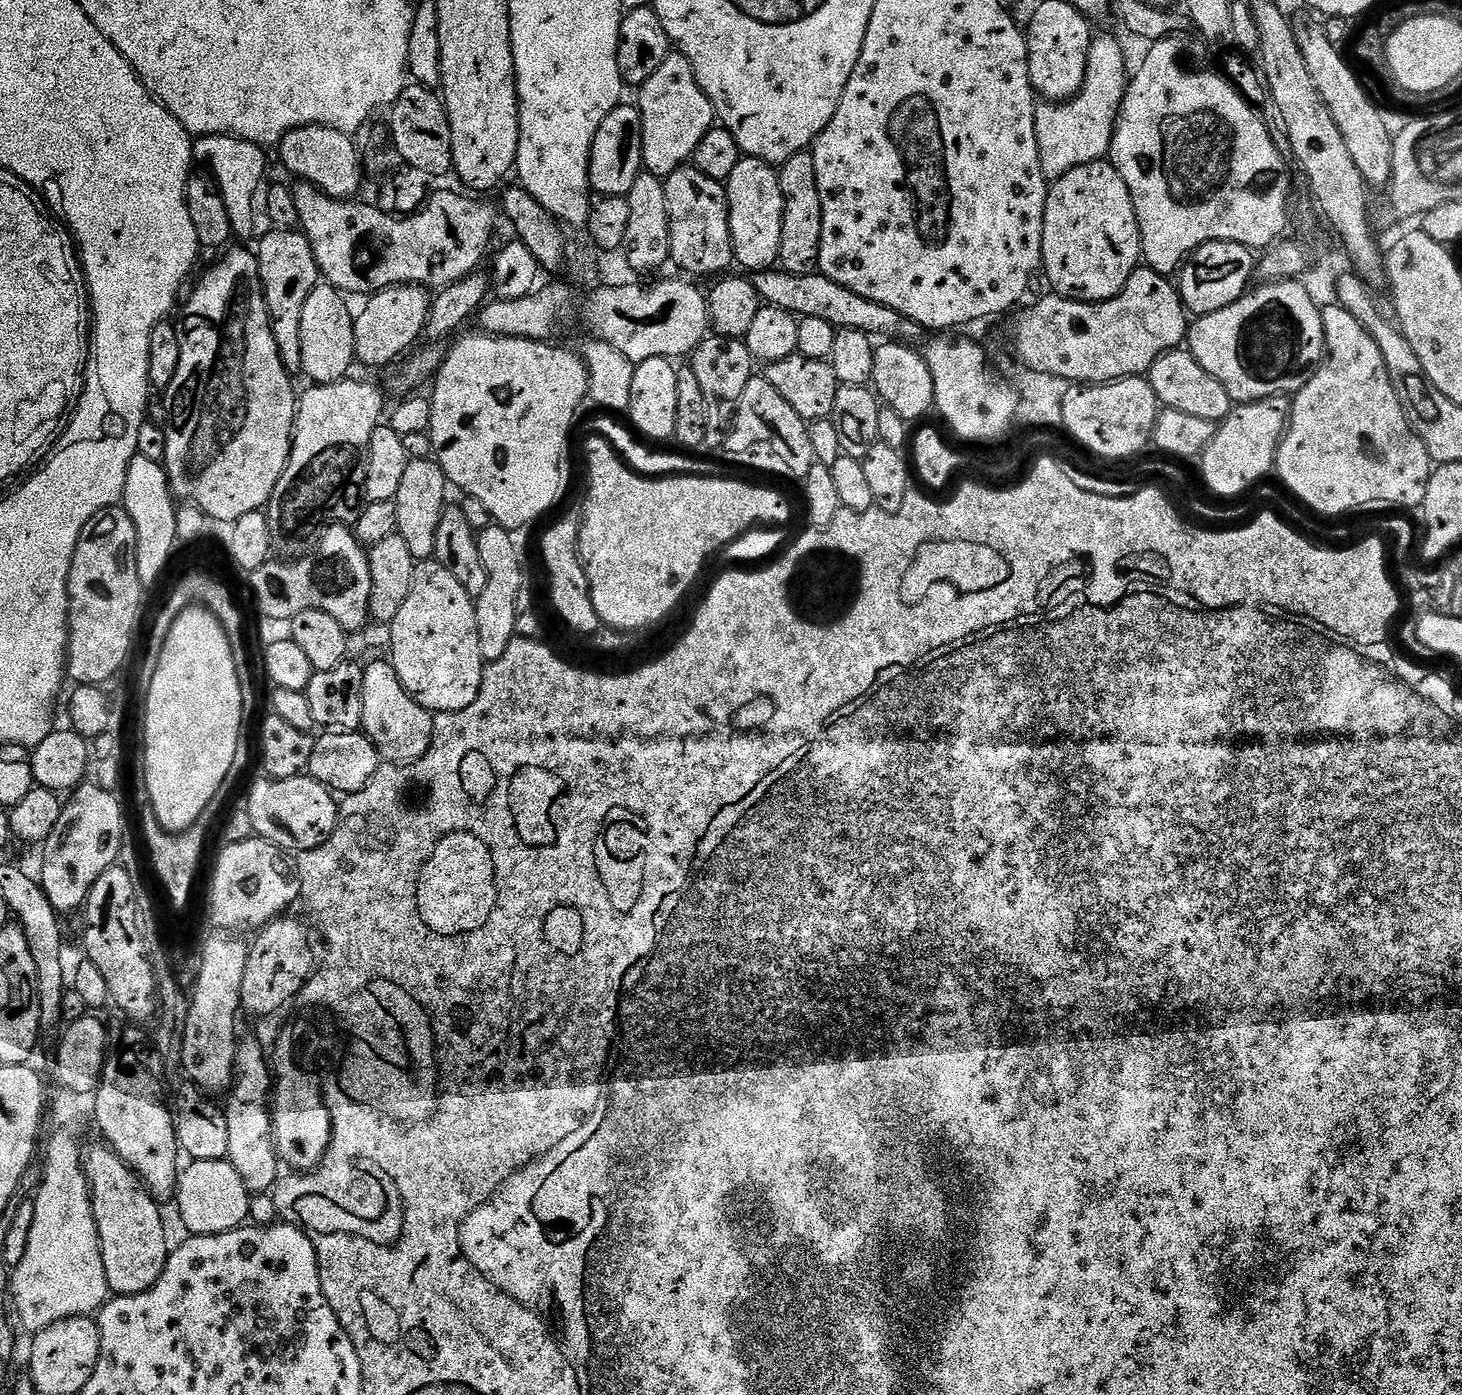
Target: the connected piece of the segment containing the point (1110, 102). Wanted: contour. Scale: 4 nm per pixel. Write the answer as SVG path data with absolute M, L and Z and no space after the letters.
M1097 35L1092 42L1088 55L1088 77L1084 79L1082 90L1073 100L1063 102L1044 102L1036 109L1036 137L1038 138L1038 158L1042 162L1042 174L1045 178L1058 179L1062 174L1074 170L1083 164L1103 160L1112 150L1112 132L1116 128L1116 119L1120 107L1124 105L1124 95L1128 89L1130 67L1124 61L1124 48L1112 36Z

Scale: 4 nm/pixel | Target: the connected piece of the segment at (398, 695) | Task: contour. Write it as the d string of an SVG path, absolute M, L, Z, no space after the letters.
M381 658L372 663L365 663L363 669L362 722L360 726L364 735L370 738L370 742L374 742L381 761L403 766L405 764L412 764L415 760L421 760L421 758L426 756L428 751L432 749L433 713L421 706L421 704L408 693L406 686L402 686L402 682L398 678L394 666L387 659Z

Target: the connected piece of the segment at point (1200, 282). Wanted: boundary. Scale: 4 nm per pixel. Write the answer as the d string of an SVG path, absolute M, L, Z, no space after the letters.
M1212 240L1192 253L1190 259L1179 269L1178 291L1185 309L1193 317L1214 314L1244 297L1254 280L1258 260L1253 249L1238 242Z

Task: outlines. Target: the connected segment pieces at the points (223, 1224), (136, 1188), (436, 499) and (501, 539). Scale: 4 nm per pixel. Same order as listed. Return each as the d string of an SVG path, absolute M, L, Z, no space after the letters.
M193 1160L176 1181L174 1204L180 1207L185 1233L194 1236L213 1236L241 1227L247 1221L244 1219L248 1216L248 1199L247 1186L227 1160Z
M102 1142L87 1147L84 1172L91 1190L109 1291L116 1296L144 1293L157 1284L170 1255L161 1207L137 1175Z
M409 459L394 501L398 514L396 530L398 535L406 541L410 554L418 562L435 557L438 522L442 522L442 514L449 503L448 491L450 491L448 476L440 469L440 465L436 463L435 459Z
M492 523L489 528L479 529L476 537L478 554L486 570L486 590L475 597L476 621L478 622L478 646L482 646L482 658L491 662L506 654L506 646L515 640L516 612L522 606L520 591L524 588L524 568L522 560L514 550L512 533L507 528Z

